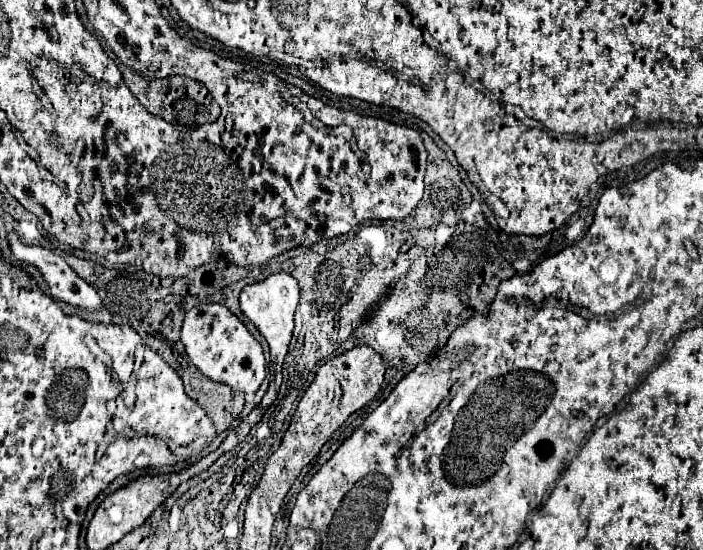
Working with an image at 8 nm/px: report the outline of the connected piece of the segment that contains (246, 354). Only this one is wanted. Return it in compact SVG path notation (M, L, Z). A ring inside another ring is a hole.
M224 304L194 306L182 324L182 344L194 366L214 382L224 382L244 394L254 394L265 376L265 357L248 328ZM220 342L228 342L220 348Z

